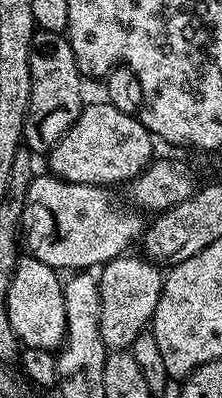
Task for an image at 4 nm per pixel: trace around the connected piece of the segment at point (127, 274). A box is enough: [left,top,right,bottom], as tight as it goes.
[99,253,163,351]

